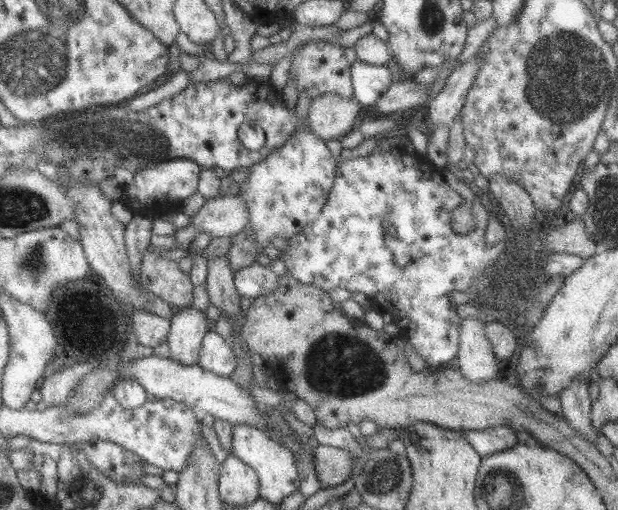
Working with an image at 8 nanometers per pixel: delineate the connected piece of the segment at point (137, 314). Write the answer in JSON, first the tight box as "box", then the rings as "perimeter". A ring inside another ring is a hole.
{"box":[129,308,171,348],"perimeter":[[[136,308],[129,315],[131,315],[130,326],[142,347],[154,348],[167,339],[171,330],[170,320]]]}

